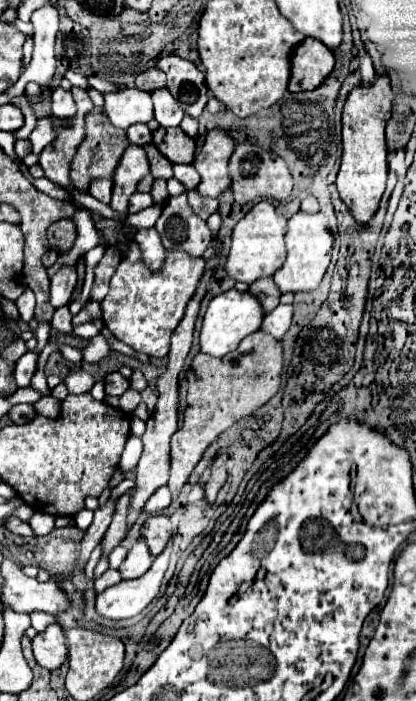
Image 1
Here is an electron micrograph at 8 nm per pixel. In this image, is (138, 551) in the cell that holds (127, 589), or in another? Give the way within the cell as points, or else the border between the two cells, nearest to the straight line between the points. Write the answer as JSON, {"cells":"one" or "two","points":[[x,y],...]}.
{"cells":"two","points":[[122,580],[133,580],[140,578],[142,574],[145,574],[150,569],[150,566],[154,561],[154,557]]}

